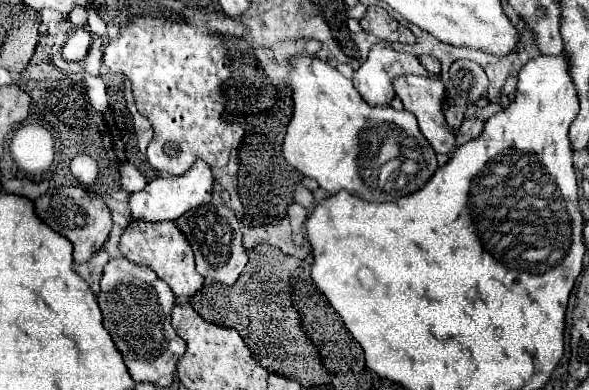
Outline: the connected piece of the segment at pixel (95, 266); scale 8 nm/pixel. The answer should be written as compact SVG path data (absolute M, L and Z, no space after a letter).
M97 251L87 263L81 263L81 265L75 265L75 271L89 283L91 291L97 295L99 291L99 279L103 275L103 265L109 261L109 253L107 251Z

